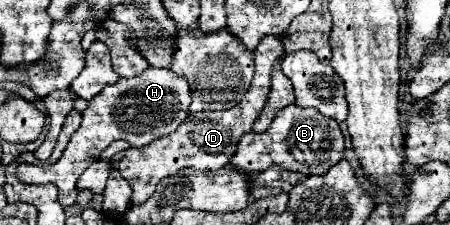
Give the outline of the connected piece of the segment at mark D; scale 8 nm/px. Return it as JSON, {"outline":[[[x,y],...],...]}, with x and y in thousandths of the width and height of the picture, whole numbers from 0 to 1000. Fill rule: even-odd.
{"outline":[[[589,164],[576,191],[576,218],[562,227],[562,244],[567,244],[571,316],[562,333],[553,404],[544,413],[536,458],[527,458],[518,484],[464,493],[464,520],[451,520],[451,529],[420,520],[380,600],[358,609],[322,653],[287,653],[287,662],[273,662],[260,689],[251,689],[247,742],[260,751],[269,769],[269,787],[282,796],[282,813],[296,831],[296,876],[291,876],[296,911],[327,893],[336,876],[336,858],[344,849],[344,822],[362,787],[389,778],[407,742],[429,742],[429,751],[447,751],[447,760],[451,751],[478,760],[478,751],[491,751],[513,724],[513,698],[527,671],[527,636],[531,636],[536,600],[544,600],[562,573],[567,529],[576,520],[576,502],[584,493],[584,467],[593,458],[598,404],[602,404],[598,369],[602,369],[607,298],[633,244],[629,191],[620,182],[620,164]]]}

